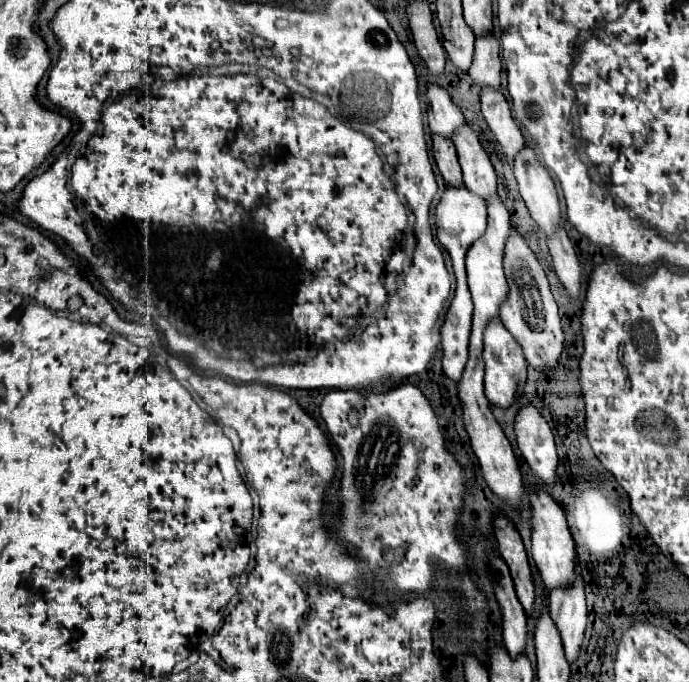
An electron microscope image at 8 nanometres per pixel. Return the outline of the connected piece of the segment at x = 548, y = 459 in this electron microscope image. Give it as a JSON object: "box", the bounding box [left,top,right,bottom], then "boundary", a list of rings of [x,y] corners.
{"box":[515,405,557,485],"boundary":[[[525,405],[517,411],[515,435],[517,435],[517,445],[531,471],[539,477],[541,483],[553,485],[557,469],[555,439],[551,427],[533,405]]]}

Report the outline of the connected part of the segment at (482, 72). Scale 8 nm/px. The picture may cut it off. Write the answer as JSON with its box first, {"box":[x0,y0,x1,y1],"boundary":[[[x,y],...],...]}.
{"box":[469,35,501,89],"boundary":[[[493,35],[475,37],[475,55],[473,55],[473,65],[469,67],[469,75],[479,87],[499,89],[499,79],[501,79],[499,41]]]}

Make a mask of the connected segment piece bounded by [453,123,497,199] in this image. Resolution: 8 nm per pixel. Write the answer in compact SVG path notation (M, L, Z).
M465 123L463 129L453 133L453 143L457 147L457 157L463 169L465 187L483 199L497 193L495 169L489 161L489 155L481 147L475 131Z

